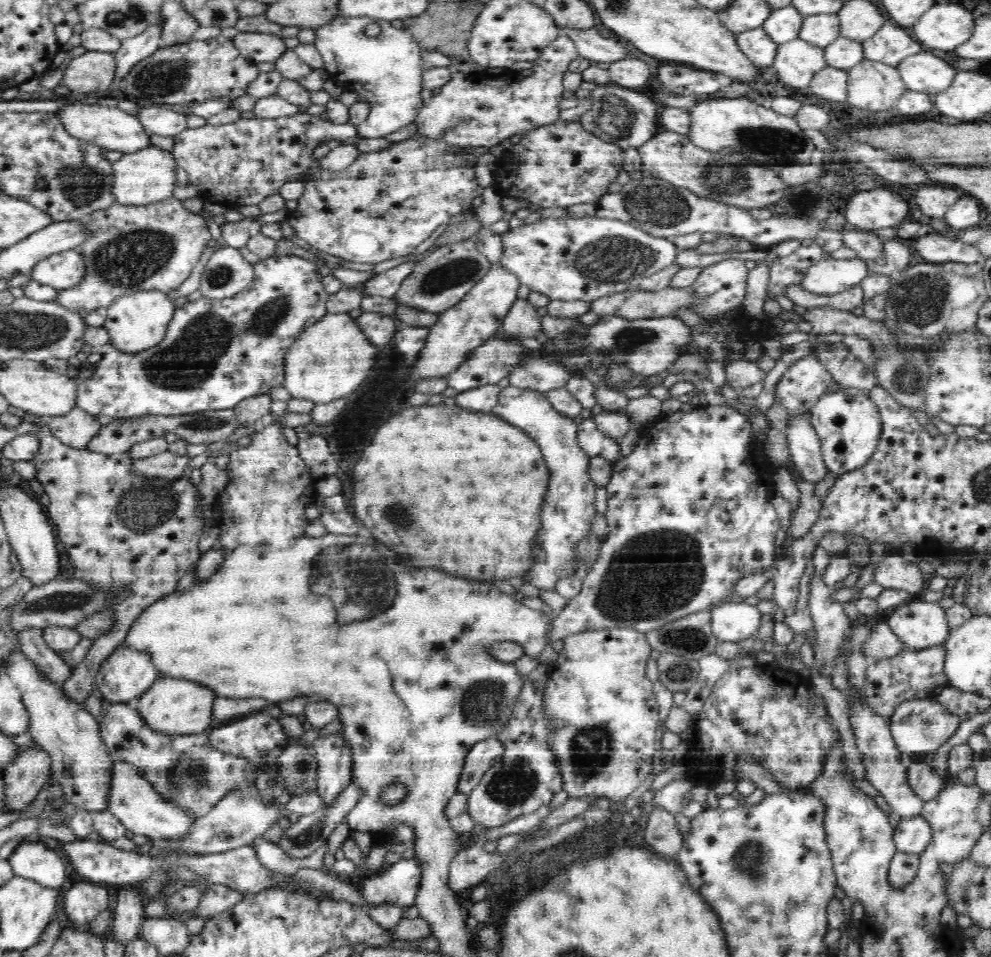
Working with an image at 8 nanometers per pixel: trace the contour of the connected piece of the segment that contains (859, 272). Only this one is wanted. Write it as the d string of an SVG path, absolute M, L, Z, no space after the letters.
M860 258L852 260L820 260L804 279L804 288L812 293L832 296L857 287L869 276L868 264Z

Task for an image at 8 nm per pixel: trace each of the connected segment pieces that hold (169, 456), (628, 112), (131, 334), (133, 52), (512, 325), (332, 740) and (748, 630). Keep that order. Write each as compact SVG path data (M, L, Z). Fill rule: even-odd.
M170 451L162 452L150 458L138 458L136 460L136 472L145 477L162 477L166 479L178 479L184 474L184 470L190 466L189 456L180 456Z
M607 83L596 84L596 89L590 91L590 97L592 108L584 112L578 121L588 132L600 136L602 140L619 144L622 149L637 149L662 130L658 122L658 114L662 106L649 93Z
M142 290L130 296L120 296L107 308L107 319L103 326L109 332L110 343L127 353L137 353L157 345L177 310L174 301L160 290Z
M158 21L155 25L149 26L142 34L122 42L122 46L114 53L116 59L114 82L123 80L137 62L154 54L161 47L160 34L162 34L163 21Z
M517 299L506 312L501 332L509 338L536 338L542 330L542 312L526 300Z
M328 734L313 743L317 758L317 790L327 807L353 780L352 750L339 734Z
M732 602L715 607L711 612L710 626L714 636L721 642L740 642L754 638L762 624L762 613L753 605Z

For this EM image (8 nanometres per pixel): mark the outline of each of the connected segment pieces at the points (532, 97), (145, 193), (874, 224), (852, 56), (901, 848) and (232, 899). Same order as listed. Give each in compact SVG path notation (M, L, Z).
M562 34L542 51L540 59L534 60L532 76L517 76L503 84L497 83L492 75L486 79L483 74L469 75L456 69L452 72L450 57L438 51L421 51L420 56L424 70L448 67L452 76L437 95L432 95L422 105L415 118L417 133L430 140L443 140L450 147L489 149L499 143L508 144L513 134L522 134L559 119L558 102L566 96L562 79L569 71L570 62L578 58L578 51Z
M150 145L138 152L124 153L119 160L112 164L116 173L113 175L113 193L116 202L127 207L145 207L148 204L173 199L172 192L177 185L176 168L179 164L172 152Z
M878 188L856 192L846 206L845 218L854 229L874 233L882 228L896 230L896 226L908 221L908 212L910 206L904 198Z
M838 36L824 52L826 64L846 72L865 58L862 43L844 36Z
M923 816L904 818L894 827L897 853L920 855L931 841L931 826Z
M216 883L208 888L196 911L202 918L214 918L214 916L234 908L236 904L241 902L242 896L241 892Z

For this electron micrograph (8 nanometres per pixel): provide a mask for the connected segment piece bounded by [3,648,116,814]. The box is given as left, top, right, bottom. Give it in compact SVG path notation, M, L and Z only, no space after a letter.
M20 648L4 658L12 665L12 677L24 693L25 716L29 722L29 739L50 756L52 774L63 792L65 802L75 804L80 811L104 812L112 802L114 757L110 756L100 737L98 718L88 713L85 707L67 698L63 687L44 678L35 664L24 656Z

